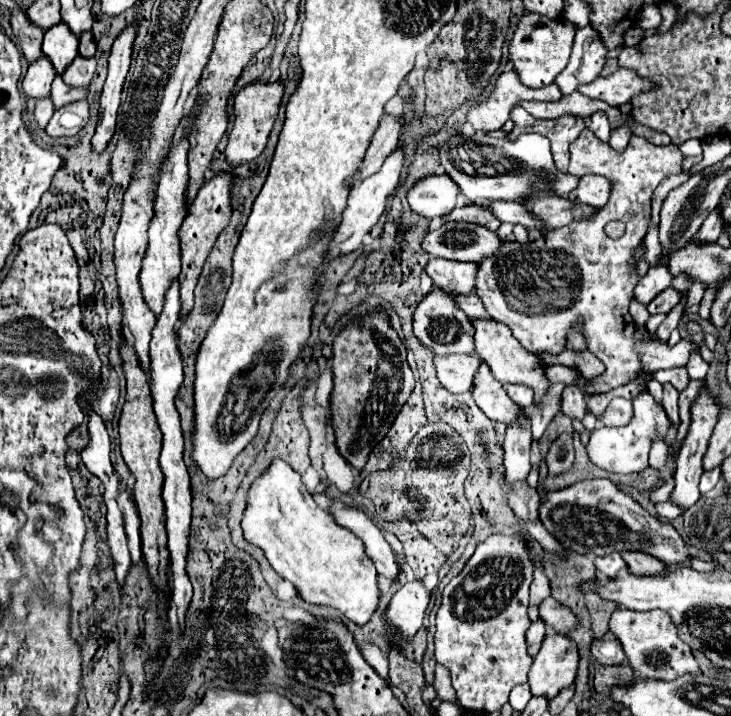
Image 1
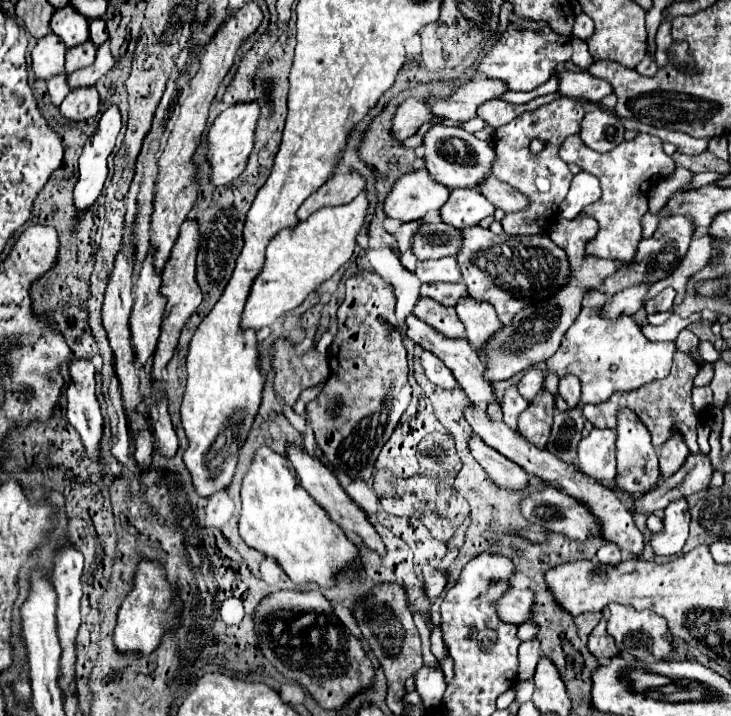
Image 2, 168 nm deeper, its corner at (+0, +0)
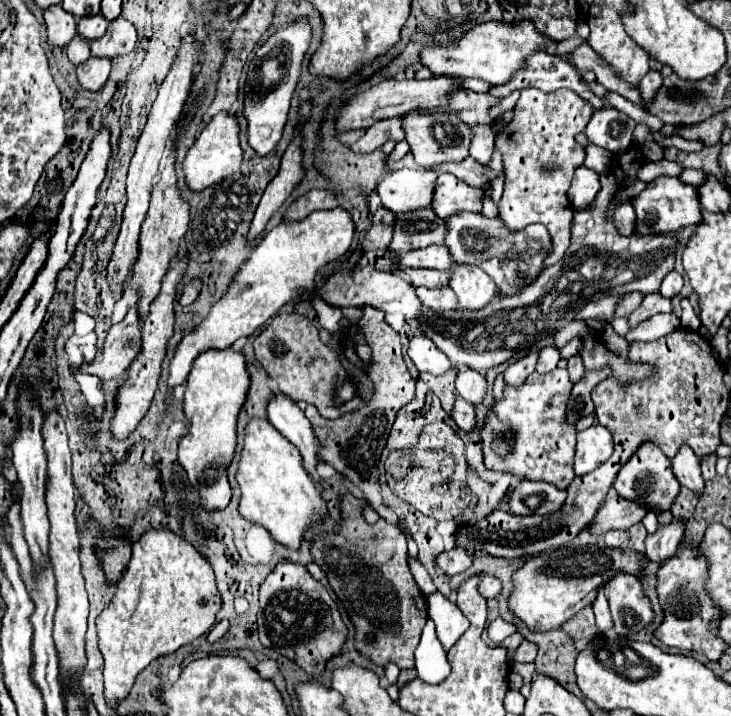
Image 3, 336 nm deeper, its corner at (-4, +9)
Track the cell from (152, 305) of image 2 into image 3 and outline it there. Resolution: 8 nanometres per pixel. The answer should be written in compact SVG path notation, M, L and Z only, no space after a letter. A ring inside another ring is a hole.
M130 307L124 321L114 325L106 337L104 349L100 351L94 363L84 367L84 373L98 375L100 379L122 379L128 373L128 367L140 353L140 315L138 307Z

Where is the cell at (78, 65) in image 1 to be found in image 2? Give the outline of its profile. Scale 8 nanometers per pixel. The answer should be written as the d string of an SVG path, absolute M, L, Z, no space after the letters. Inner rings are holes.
M88 40L84 44L78 44L76 48L66 50L66 72L74 72L76 68L86 68L92 64L96 54L96 46Z

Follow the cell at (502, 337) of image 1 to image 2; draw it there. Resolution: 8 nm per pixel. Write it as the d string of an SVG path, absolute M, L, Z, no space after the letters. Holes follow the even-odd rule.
M464 296L460 304L456 304L456 314L460 322L466 326L466 340L480 352L502 324L496 316L492 304L484 300L472 300L472 296Z

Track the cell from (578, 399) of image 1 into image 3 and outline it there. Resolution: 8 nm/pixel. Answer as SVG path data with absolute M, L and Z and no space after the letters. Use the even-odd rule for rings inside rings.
M574 355L574 357L568 359L568 373L570 373L572 383L578 383L584 377L584 365L580 363L578 355Z

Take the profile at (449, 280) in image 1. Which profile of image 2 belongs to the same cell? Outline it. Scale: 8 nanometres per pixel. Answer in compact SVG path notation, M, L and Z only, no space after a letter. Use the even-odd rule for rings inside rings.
M452 256L440 258L440 260L422 260L416 264L414 276L420 282L458 282L460 280L460 268Z

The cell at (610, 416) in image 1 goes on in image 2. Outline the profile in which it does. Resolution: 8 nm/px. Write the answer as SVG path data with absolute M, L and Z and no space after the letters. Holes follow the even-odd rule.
M622 410L618 416L618 440L616 440L616 460L618 460L618 474L614 478L618 490L624 490L634 496L642 496L658 486L658 454L656 448L650 444L650 432L646 426L636 418L634 412Z

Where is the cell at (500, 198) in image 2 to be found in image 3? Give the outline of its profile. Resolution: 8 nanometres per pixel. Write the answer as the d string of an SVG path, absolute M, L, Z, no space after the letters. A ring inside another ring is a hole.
M494 151L488 165L480 165L476 159L468 157L468 159L464 159L464 163L450 163L448 167L434 167L434 169L438 173L452 173L458 179L462 179L464 183L482 189L482 187L490 185L502 173L502 157L498 151Z

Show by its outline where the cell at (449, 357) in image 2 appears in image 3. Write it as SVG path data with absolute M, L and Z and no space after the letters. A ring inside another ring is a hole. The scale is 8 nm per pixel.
M366 265L362 269L354 269L354 271L338 271L324 283L324 287L316 289L316 293L326 303L336 305L336 307L372 305L376 309L382 309L384 313L402 313L406 321L420 319L420 313L422 313L422 303L414 291L414 287L406 279L386 273L386 271L378 271L372 265Z

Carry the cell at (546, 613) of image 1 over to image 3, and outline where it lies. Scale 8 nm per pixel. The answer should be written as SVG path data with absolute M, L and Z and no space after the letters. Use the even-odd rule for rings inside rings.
M486 575L480 583L480 595L484 595L484 599L496 599L502 591L502 583L500 579L496 579L494 575Z

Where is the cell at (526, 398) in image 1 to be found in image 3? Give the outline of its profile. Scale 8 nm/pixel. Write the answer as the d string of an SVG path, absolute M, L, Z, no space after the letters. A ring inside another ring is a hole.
M546 347L546 349L542 349L542 351L540 351L540 357L538 357L538 363L536 363L536 373L544 375L544 373L556 369L558 361L560 361L560 355L558 355L558 349L556 349L556 347Z

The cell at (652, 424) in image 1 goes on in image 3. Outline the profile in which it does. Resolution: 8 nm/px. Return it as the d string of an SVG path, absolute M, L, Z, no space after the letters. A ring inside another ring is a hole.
M592 425L586 431L580 431L576 443L576 459L574 459L576 475L586 475L594 471L612 455L612 451L614 443L608 427Z

